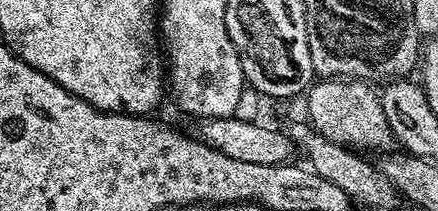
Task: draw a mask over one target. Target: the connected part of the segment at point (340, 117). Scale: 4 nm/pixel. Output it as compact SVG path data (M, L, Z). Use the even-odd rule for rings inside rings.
M326 78L314 81L303 98L305 110L309 113L308 125L317 133L325 135L327 140L348 146L357 152L388 151L395 142L391 124L387 124L387 116L383 116L380 93L369 86L372 85L368 81L359 78Z

